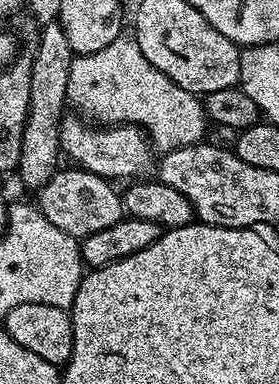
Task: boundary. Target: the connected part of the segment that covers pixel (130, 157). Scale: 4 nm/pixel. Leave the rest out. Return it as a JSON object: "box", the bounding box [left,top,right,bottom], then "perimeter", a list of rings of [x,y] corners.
{"box":[59,118,153,181],"perimeter":[[[64,118],[59,128],[59,146],[62,154],[66,158],[68,155],[75,162],[72,164],[76,168],[99,175],[108,181],[131,181],[150,172],[147,170],[151,167],[153,147],[143,128],[130,125],[105,125],[99,128],[82,118],[74,118]]]}

